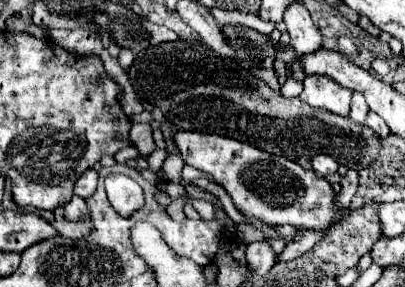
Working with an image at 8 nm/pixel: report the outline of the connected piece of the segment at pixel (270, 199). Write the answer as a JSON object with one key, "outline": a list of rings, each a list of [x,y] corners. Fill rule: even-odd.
{"outline":[[[177,132],[173,142],[183,160],[193,168],[211,174],[229,192],[233,204],[247,218],[261,218],[273,226],[291,224],[297,230],[303,230],[329,228],[341,214],[335,206],[333,186],[313,170],[305,170],[283,156],[273,156],[251,144],[217,134]]]}

